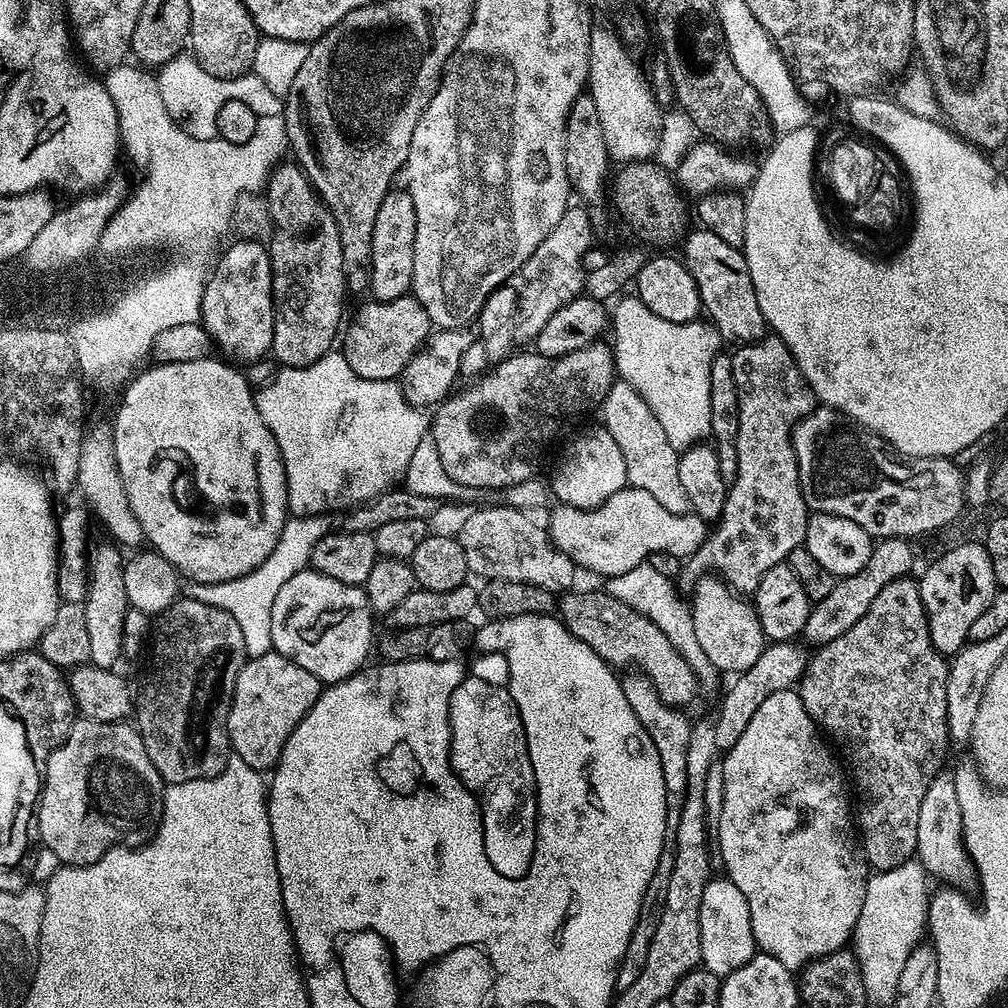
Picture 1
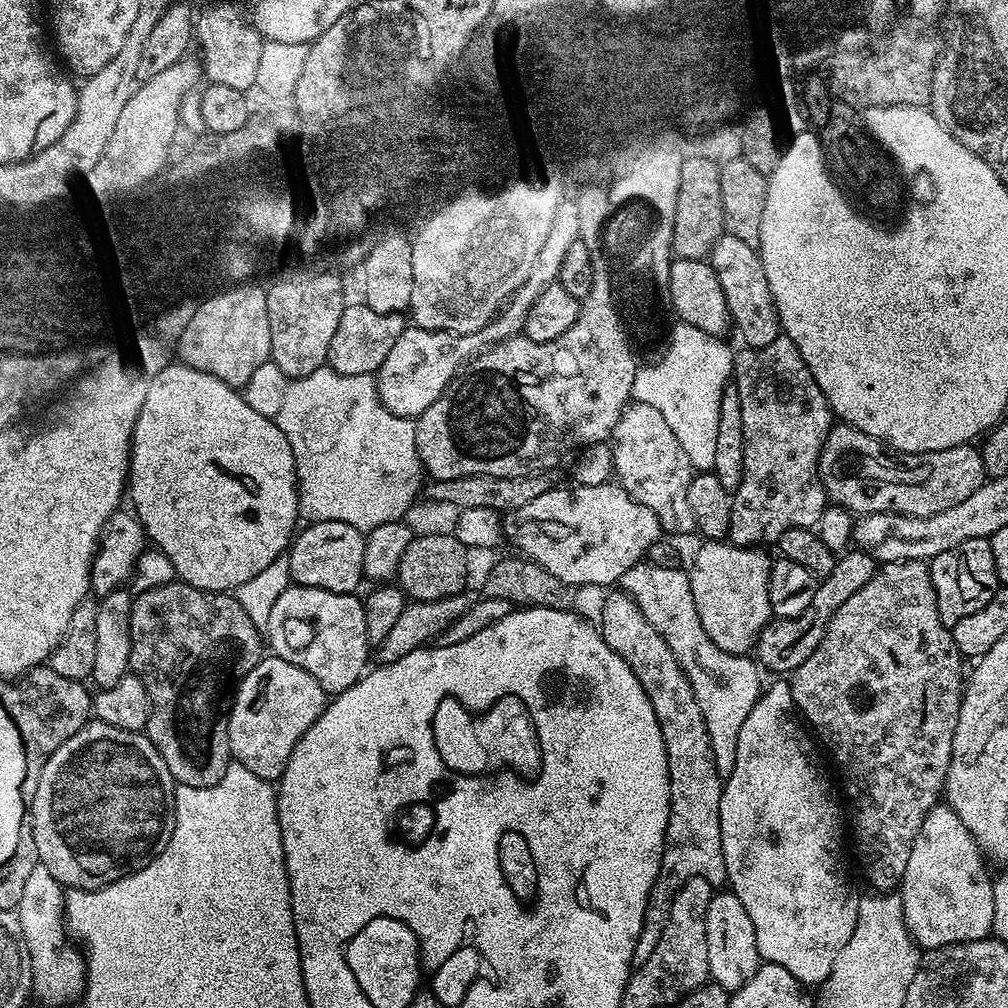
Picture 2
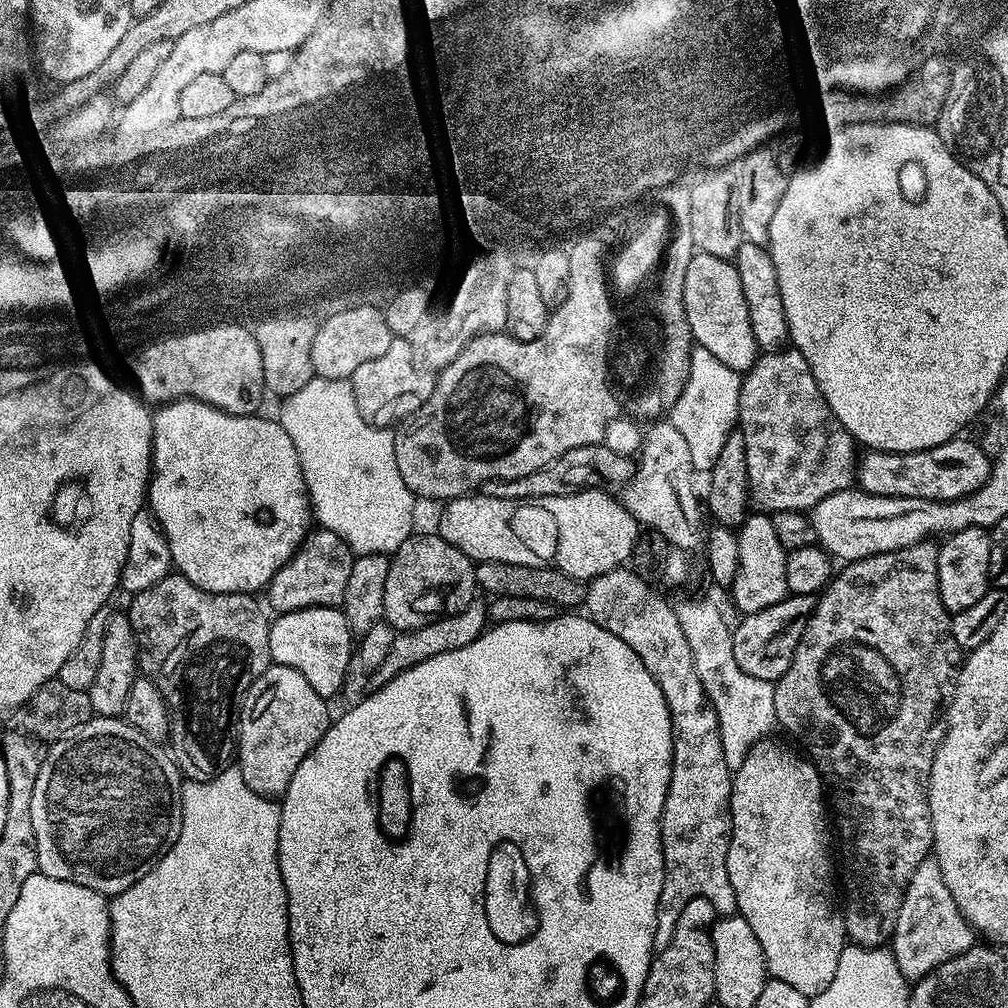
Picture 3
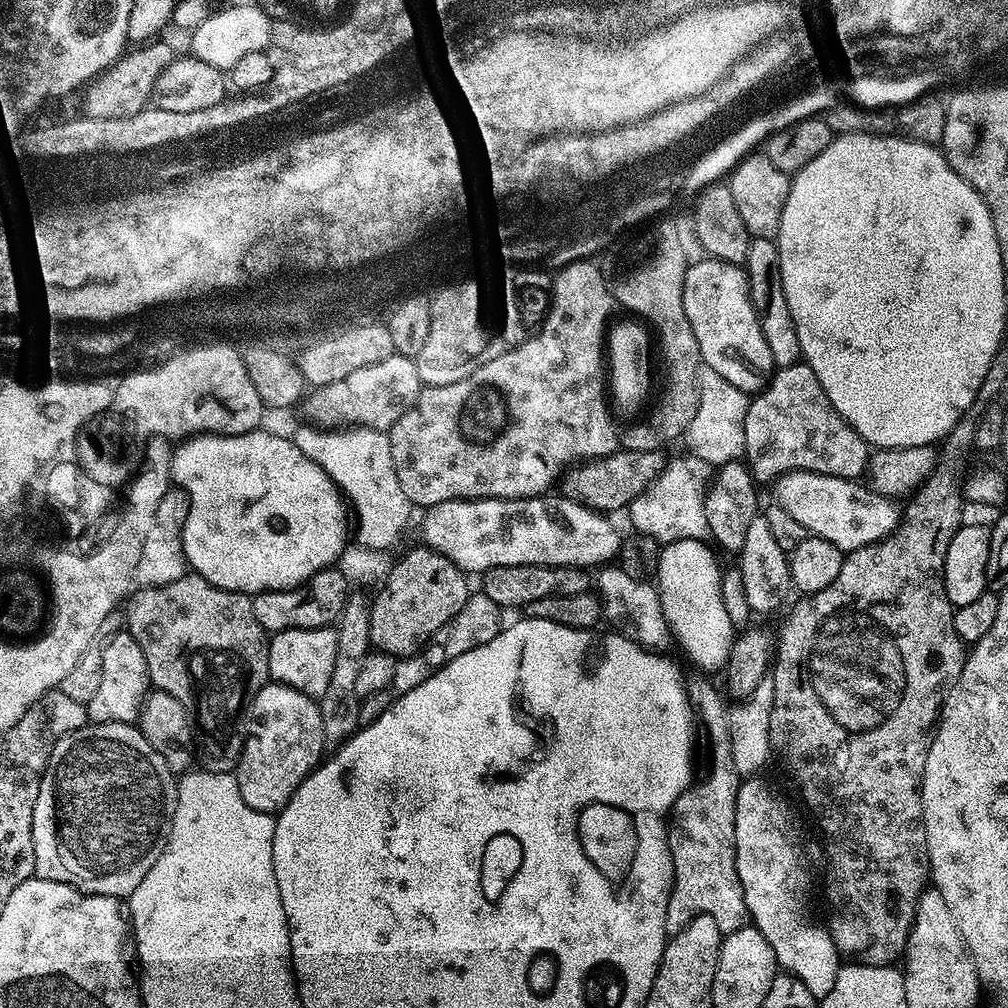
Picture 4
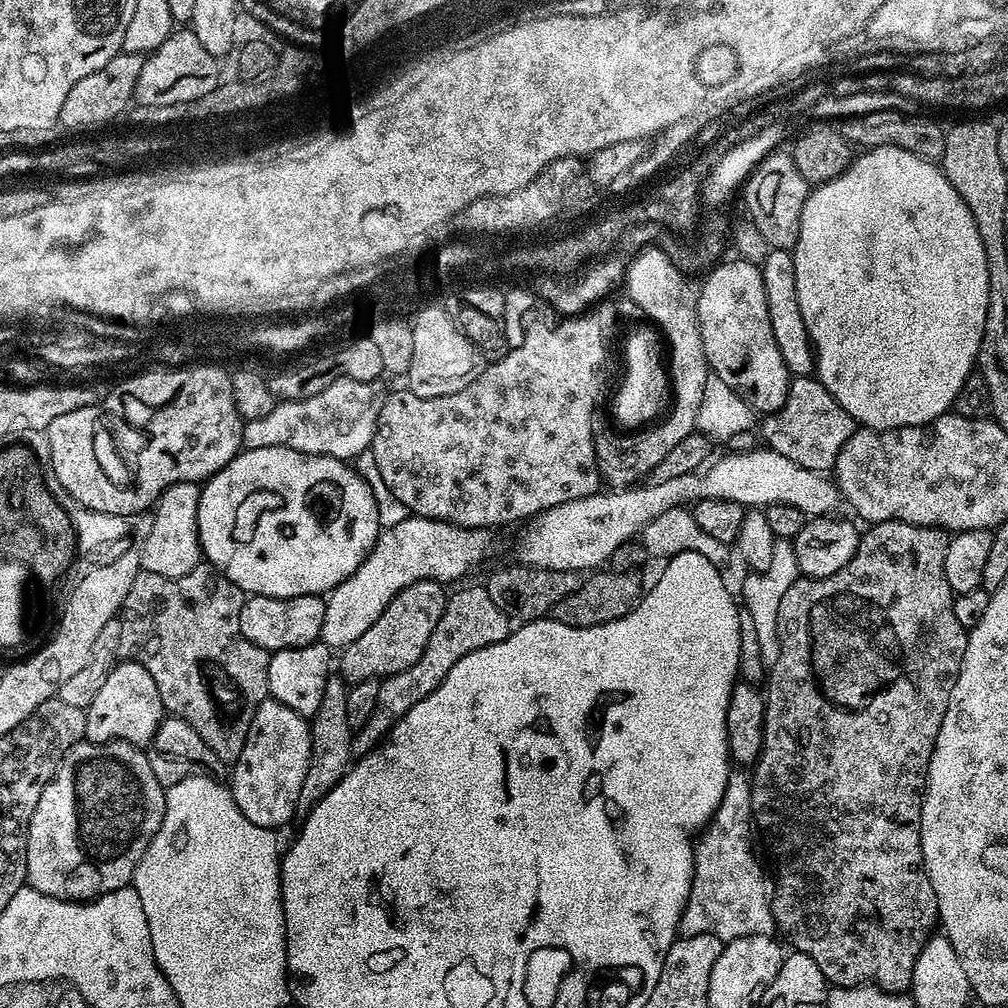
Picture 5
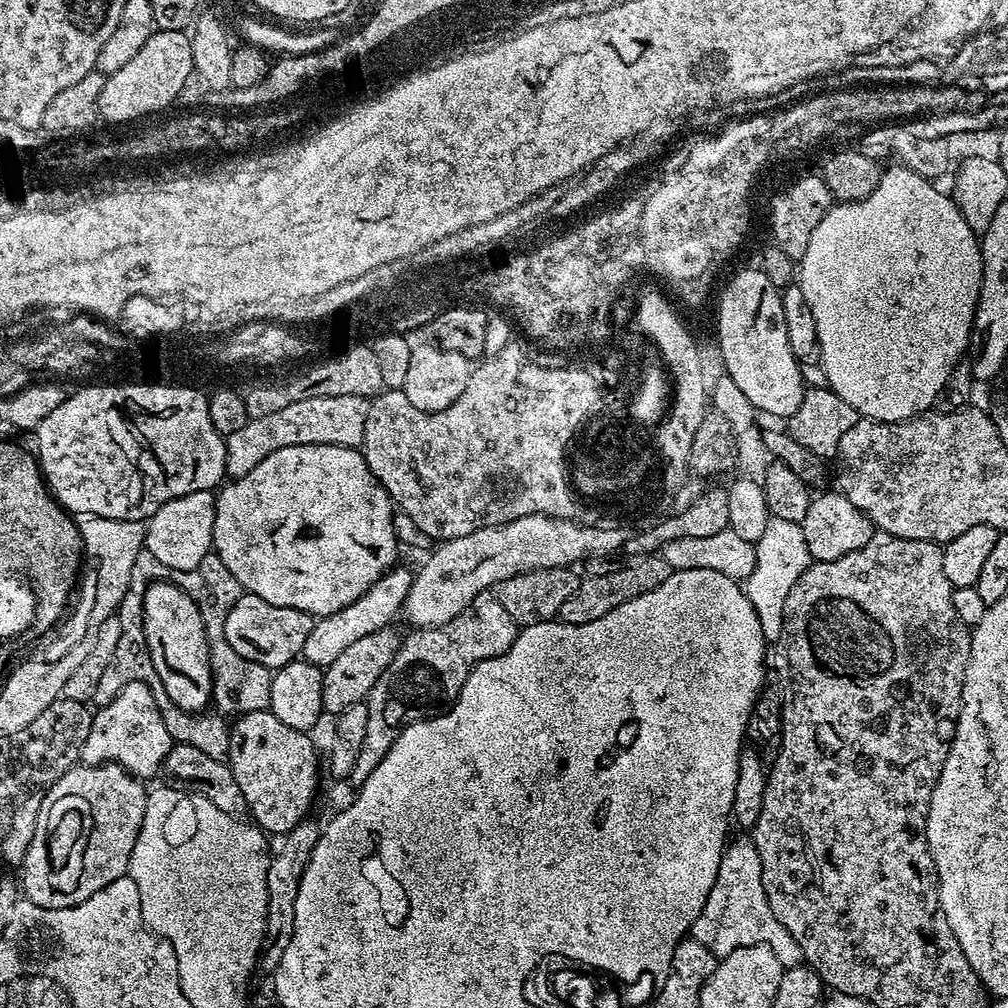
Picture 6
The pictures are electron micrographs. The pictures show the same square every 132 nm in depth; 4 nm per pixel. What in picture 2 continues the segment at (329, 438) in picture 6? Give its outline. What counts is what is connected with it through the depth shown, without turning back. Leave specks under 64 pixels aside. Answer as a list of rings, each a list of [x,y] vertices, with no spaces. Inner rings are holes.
[[[415,326],[405,327],[404,333],[394,342],[394,346],[390,346],[374,373],[376,393],[380,395],[380,401],[386,406],[386,410],[399,416],[418,418],[447,390],[453,376],[461,371],[465,363],[461,357],[460,344],[452,344],[452,335],[451,332],[431,332]]]

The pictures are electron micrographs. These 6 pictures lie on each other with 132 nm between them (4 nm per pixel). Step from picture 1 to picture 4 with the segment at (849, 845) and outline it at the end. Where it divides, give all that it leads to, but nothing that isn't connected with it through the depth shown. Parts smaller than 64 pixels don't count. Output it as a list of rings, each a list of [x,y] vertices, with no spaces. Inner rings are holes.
[[[748,778],[738,790],[738,802],[734,806],[734,838],[736,839],[736,869],[740,885],[744,891],[748,915],[751,923],[760,931],[762,938],[770,942],[776,955],[776,963],[785,973],[799,978],[817,998],[822,998],[834,990],[834,982],[842,967],[840,951],[834,946],[832,936],[823,923],[815,924],[808,917],[808,887],[812,880],[808,877],[808,864],[804,852],[796,845],[794,837],[788,833],[788,816],[776,796],[763,784],[763,779]]]

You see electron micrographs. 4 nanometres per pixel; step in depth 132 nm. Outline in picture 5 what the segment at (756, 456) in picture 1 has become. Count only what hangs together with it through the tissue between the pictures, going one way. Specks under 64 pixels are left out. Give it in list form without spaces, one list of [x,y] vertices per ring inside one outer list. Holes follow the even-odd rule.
[[[815,375],[795,377],[789,383],[784,405],[777,412],[767,413],[763,420],[763,443],[767,447],[782,454],[782,458],[790,458],[790,462],[798,462],[798,466],[821,474],[835,469],[842,446],[846,446],[858,427],[856,419],[842,410],[830,390],[826,390]]]

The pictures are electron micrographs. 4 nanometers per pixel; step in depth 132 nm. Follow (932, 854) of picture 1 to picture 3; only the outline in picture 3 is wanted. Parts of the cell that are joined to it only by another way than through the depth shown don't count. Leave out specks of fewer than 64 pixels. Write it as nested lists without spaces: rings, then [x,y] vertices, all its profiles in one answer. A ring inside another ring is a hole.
[[[925,858],[910,878],[904,901],[898,910],[896,930],[890,941],[890,951],[902,974],[909,982],[921,980],[942,962],[970,950],[977,940],[978,936],[972,925],[964,917],[962,910],[958,910],[942,878],[938,862],[934,858]]]

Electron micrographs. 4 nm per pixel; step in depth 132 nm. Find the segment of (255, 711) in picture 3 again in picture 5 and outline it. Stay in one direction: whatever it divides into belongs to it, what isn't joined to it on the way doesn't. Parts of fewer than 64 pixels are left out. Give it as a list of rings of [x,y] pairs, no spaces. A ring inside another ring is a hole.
[[[269,698],[261,702],[250,722],[242,754],[238,754],[231,769],[232,797],[238,810],[242,810],[250,822],[280,830],[288,819],[296,816],[298,793],[302,791],[302,781],[306,779],[306,770],[310,766],[311,745],[312,729],[305,717],[277,700]]]

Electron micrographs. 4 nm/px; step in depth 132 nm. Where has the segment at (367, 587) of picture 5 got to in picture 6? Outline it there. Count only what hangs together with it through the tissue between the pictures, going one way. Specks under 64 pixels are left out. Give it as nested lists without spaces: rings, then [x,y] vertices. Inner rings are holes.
[[[400,567],[389,568],[382,578],[378,578],[378,582],[374,582],[374,586],[370,586],[370,590],[366,590],[362,598],[350,602],[350,606],[329,616],[319,617],[310,630],[310,638],[306,638],[303,659],[309,660],[322,670],[326,669],[330,662],[340,657],[352,643],[366,638],[366,634],[374,634],[374,630],[389,627],[393,623],[392,619],[398,616],[404,607],[404,599],[410,590],[414,575],[413,569]]]

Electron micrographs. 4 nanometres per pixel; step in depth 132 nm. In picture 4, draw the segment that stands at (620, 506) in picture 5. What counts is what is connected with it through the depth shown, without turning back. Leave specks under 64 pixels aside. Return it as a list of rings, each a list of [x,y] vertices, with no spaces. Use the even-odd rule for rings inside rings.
[[[785,472],[774,481],[774,503],[787,510],[809,534],[834,542],[847,554],[867,544],[876,544],[895,532],[902,516],[887,496],[880,496],[871,487],[855,480],[823,476],[817,472]]]

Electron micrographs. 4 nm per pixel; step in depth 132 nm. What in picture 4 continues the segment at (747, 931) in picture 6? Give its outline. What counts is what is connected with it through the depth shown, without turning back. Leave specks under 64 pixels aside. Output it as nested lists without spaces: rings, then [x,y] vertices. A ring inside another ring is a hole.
[[[696,680],[690,684],[690,699],[703,735],[704,732],[708,735],[712,761],[708,764],[708,777],[701,784],[693,783],[679,796],[666,821],[668,845],[674,862],[672,893],[666,906],[669,937],[677,936],[694,916],[702,914],[710,914],[710,918],[718,922],[722,934],[745,927],[750,920],[736,869],[734,838],[734,806],[738,802],[742,778],[734,767],[734,754],[730,750],[730,704],[725,693],[721,689],[720,692],[708,680]]]

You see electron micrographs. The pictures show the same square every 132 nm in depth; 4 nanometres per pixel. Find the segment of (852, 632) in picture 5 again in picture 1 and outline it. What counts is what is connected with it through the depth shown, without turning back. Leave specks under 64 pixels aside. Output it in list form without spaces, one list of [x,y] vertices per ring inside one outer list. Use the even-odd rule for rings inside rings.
[[[905,578],[890,582],[874,602],[870,602],[870,610],[829,644],[821,644],[811,653],[808,669],[804,672],[798,685],[798,691],[810,718],[830,737],[831,743],[838,749],[839,755],[846,761],[850,769],[850,780],[854,785],[854,792],[860,795],[860,808],[858,804],[858,839],[862,851],[871,867],[876,872],[888,871],[891,868],[902,866],[916,856],[916,843],[918,842],[918,810],[922,810],[922,798],[926,798],[926,790],[930,790],[930,782],[945,767],[944,755],[948,752],[950,737],[948,735],[948,707],[946,706],[946,682],[948,681],[949,661],[934,646],[930,638],[930,626],[926,618],[926,610],[922,606],[920,585],[915,579]]]

